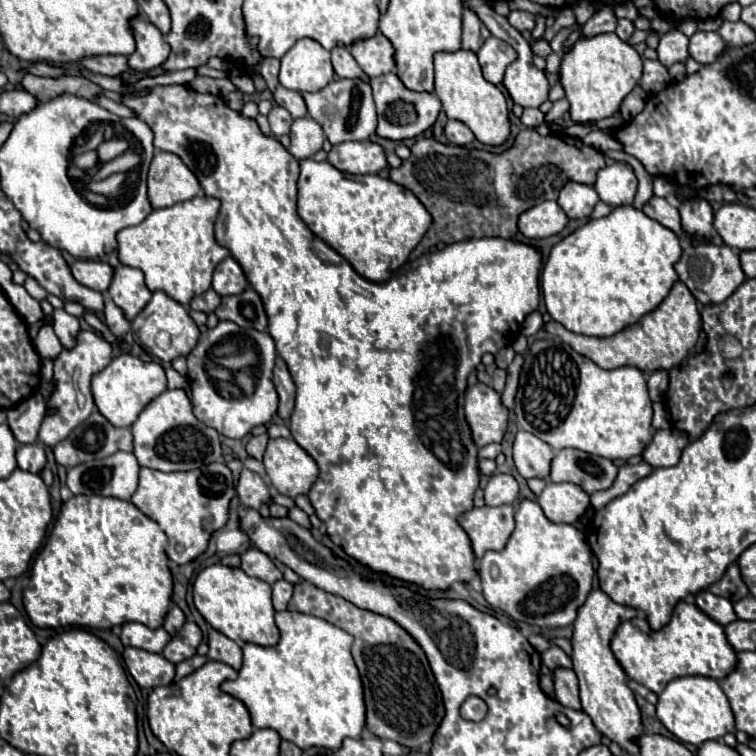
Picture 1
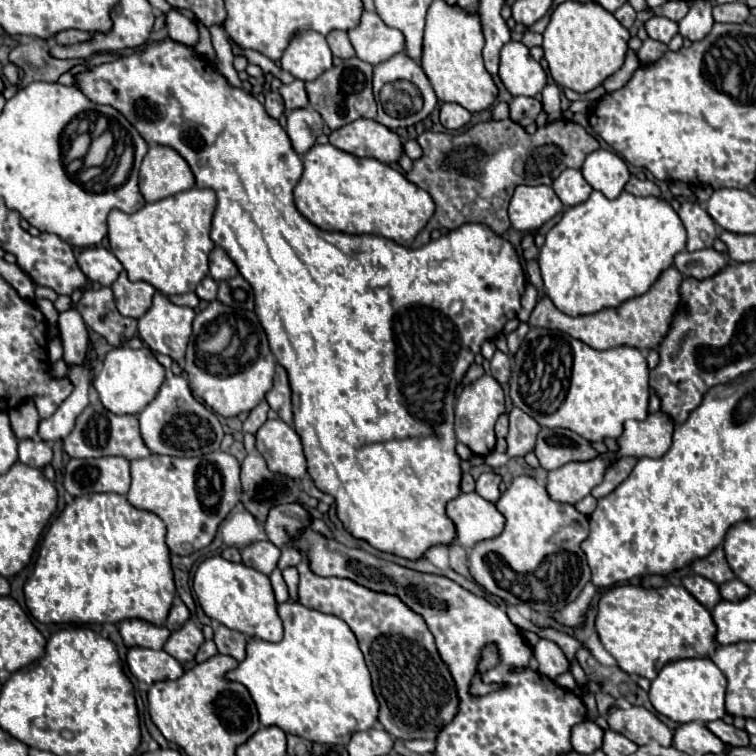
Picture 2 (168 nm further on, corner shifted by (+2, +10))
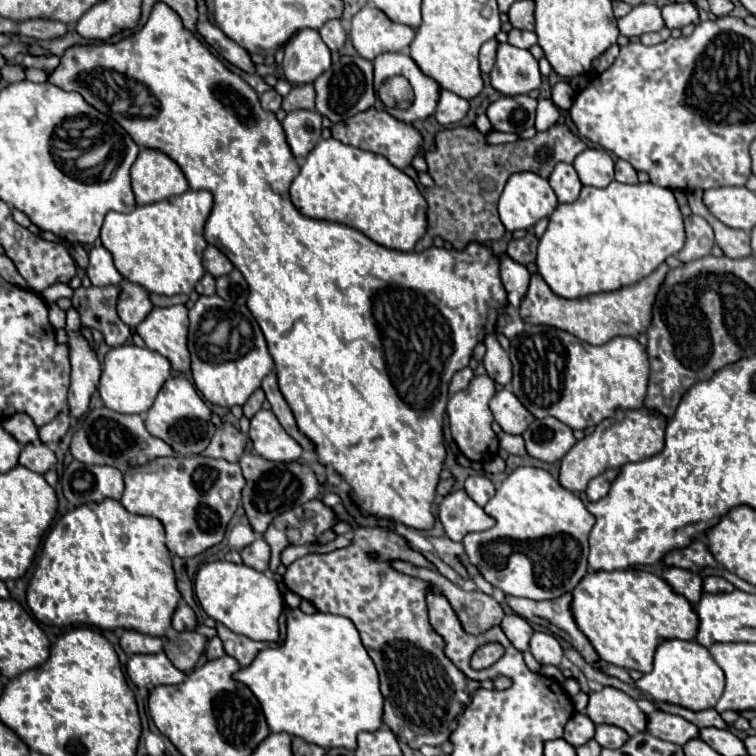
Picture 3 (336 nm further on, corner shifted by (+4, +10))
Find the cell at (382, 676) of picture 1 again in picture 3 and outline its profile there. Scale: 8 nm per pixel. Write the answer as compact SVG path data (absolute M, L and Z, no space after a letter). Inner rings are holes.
M357 528L351 546L329 554L307 554L287 566L283 580L291 592L309 600L319 612L345 616L355 624L379 672L385 698L383 722L391 732L405 738L415 750L423 744L439 746L447 742L457 716L471 702L479 684L467 680L443 654L443 638L427 620L425 588L429 584L393 570L387 564L391 558L433 568L423 554L409 550L399 534L385 528ZM367 552L375 552L379 558L371 560Z

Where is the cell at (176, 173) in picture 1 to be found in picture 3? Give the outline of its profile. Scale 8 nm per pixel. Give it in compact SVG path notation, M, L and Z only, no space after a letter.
M141 150L133 168L131 184L137 204L153 204L189 190L179 164L159 150Z

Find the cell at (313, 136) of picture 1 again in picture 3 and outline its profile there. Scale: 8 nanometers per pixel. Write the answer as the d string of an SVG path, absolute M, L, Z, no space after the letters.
M293 110L281 122L293 156L301 162L315 148L321 134L321 116L315 110Z

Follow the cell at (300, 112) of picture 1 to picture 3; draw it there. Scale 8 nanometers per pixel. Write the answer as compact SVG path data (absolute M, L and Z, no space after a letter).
M299 84L293 86L291 92L283 98L283 110L291 112L297 108L305 108L305 110L313 110L315 108L315 90L313 84Z

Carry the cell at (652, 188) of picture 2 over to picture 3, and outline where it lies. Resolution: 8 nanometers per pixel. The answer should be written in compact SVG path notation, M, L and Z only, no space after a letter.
M625 160L615 162L615 180L621 184L639 184L635 168Z

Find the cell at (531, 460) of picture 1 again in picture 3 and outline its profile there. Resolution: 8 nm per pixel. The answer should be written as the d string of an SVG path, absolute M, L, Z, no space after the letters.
M509 390L497 392L493 396L489 408L495 416L495 422L507 434L523 434L527 430L527 426L535 420L531 416L531 412L527 412L527 408L523 408L523 404L519 404L515 394L511 394Z

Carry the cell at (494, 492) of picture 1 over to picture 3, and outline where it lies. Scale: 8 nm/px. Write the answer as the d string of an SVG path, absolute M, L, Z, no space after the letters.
M475 474L469 476L465 482L465 492L479 504L485 506L489 502L489 498L495 494L495 486L493 482L485 476L485 474Z

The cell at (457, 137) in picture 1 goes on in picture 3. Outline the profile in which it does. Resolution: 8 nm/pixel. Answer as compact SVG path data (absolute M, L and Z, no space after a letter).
M441 90L441 98L439 98L439 104L437 104L437 110L435 110L435 118L439 124L447 126L447 124L457 124L461 122L469 112L469 102L455 96L453 92L447 92L447 90Z

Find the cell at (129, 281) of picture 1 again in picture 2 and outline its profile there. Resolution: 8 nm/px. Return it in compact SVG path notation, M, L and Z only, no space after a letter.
M125 270L119 274L119 278L115 280L115 284L111 288L115 292L117 310L123 316L129 316L129 318L137 320L151 308L155 288L147 282L131 282L127 278Z

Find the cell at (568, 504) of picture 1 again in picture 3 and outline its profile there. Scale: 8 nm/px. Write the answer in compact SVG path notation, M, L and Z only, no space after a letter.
M649 408L639 410L619 410L613 418L603 420L593 434L579 440L561 462L559 484L569 492L585 492L587 484L603 474L609 468L621 468L629 462L639 462L643 458L651 458L659 454L665 446L665 428L667 418L659 416L659 412L651 412Z

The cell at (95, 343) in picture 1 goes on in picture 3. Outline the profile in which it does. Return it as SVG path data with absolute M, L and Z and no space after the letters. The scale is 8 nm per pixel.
M63 410L63 412L57 414L57 418L53 418L51 422L47 422L45 426L39 428L39 438L41 438L45 444L49 444L49 442L59 442L59 440L67 434L69 426L71 426L71 416L67 414L67 410Z

